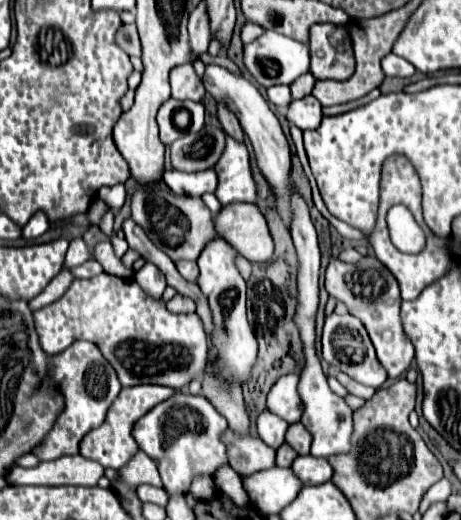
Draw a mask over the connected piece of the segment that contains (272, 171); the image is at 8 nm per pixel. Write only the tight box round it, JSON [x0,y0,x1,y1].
[203,64,293,228]

